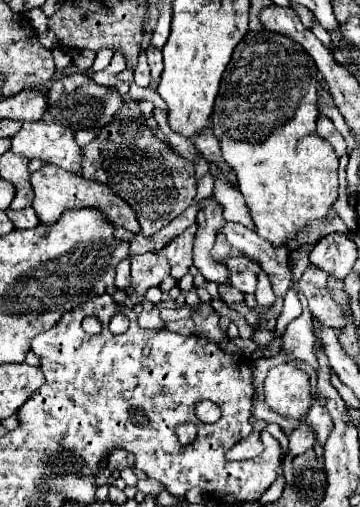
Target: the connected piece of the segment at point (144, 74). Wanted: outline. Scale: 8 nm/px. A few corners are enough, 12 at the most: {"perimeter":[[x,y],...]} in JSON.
{"perimeter":[[141,52],[136,67],[136,85],[148,87],[150,67],[146,52]]}

